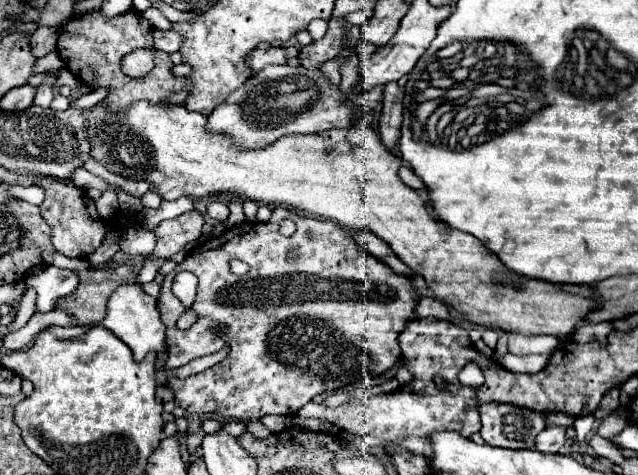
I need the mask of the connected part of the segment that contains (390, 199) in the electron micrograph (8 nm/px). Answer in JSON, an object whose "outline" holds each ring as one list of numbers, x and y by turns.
{"outline":[[140,100,134,102,124,114,110,114,106,108,94,106,86,110,86,118,86,134,92,144,90,154,110,172,132,180,152,182,154,192,158,192,164,200,178,200,182,196,204,198,220,192,268,206,296,208,298,212,308,212,324,220,332,220,354,232,368,228,378,238,382,238,404,264,424,276,428,288,438,300,448,304,470,322,526,336,552,334,564,338,576,328,576,322,596,306,590,298,556,290,556,286,550,282,512,274,478,238,450,228,446,222,434,218,416,190,406,186,398,176,402,160,382,146,374,130,364,130,358,122,350,130,328,130,318,136,282,136,264,148,242,148,230,136,206,130,206,116,188,112,184,106,154,106,146,100]]}

